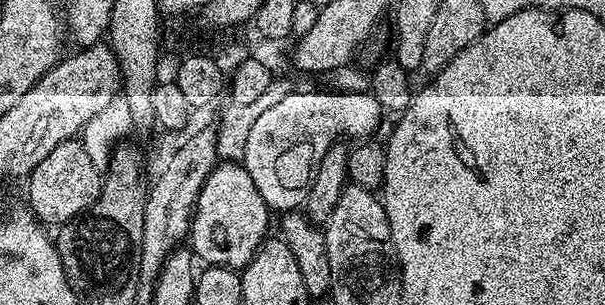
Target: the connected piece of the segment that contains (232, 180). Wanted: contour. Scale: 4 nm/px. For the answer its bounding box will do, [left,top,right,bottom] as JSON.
[191,163,270,270]

